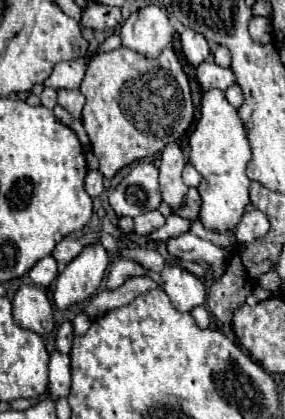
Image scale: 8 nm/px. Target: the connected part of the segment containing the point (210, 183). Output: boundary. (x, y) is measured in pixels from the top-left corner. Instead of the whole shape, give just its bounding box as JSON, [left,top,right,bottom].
[190,90,252,234]

